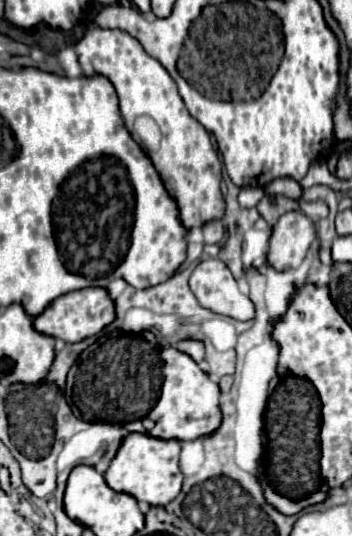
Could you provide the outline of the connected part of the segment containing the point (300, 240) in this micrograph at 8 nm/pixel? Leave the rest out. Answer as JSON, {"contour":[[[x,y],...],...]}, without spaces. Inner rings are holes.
{"contour":[[[287,212],[273,226],[271,246],[269,246],[269,264],[277,270],[295,268],[303,262],[315,232],[315,222],[303,212]]]}

